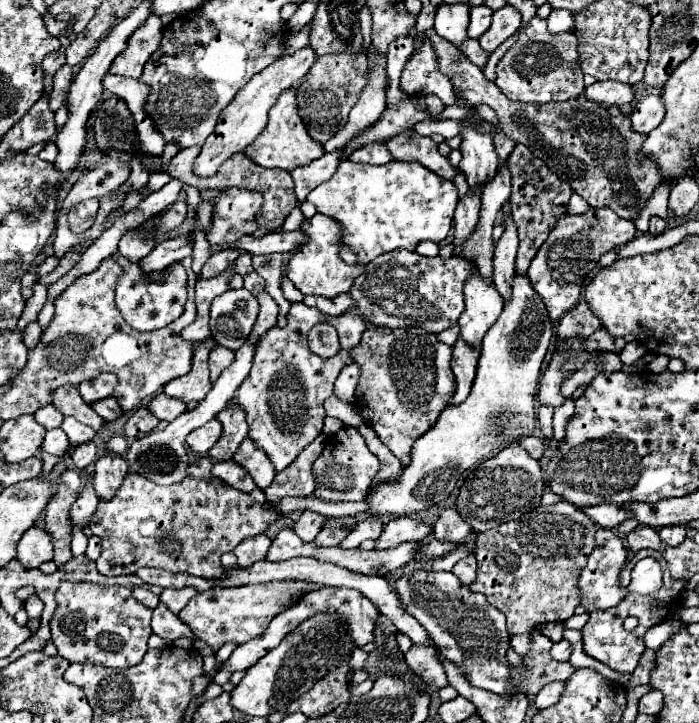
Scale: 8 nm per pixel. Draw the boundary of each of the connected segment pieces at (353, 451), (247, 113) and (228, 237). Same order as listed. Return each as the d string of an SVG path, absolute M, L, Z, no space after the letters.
M342 428L334 438L324 446L324 452L314 462L316 490L314 496L324 502L358 502L364 500L364 494L380 470L380 460L368 450L362 434L356 428Z
M306 46L292 56L276 60L272 66L256 74L256 78L252 78L252 82L248 82L248 86L244 86L244 90L240 90L240 94L236 94L236 98L232 98L232 102L220 112L216 130L206 138L200 154L194 160L194 174L200 178L214 176L224 160L228 160L232 154L242 152L248 144L252 144L258 138L258 134L266 128L268 110L276 104L280 92L300 82L308 74L314 62L316 62L316 54L312 52L310 46Z
M230 188L226 192L206 190L200 192L202 198L214 200L214 220L212 230L206 238L210 246L224 246L224 250L236 250L234 244L244 236L252 234L258 228L258 212L264 204L262 194L242 188Z

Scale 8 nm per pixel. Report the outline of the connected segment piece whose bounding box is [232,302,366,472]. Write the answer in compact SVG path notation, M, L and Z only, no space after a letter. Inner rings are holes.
M294 302L286 320L288 324L284 328L272 326L262 334L256 344L252 370L240 384L240 390L232 396L232 402L236 402L246 412L246 418L250 418L248 436L268 454L276 472L288 468L322 432L322 420L326 416L322 404L334 392L334 382L340 370L352 362L348 350L360 342L360 336L366 330L366 322L352 310L340 316L326 316L318 308L308 308L304 302ZM318 322L332 324L340 336L342 350L332 358L320 358L308 348L308 332Z

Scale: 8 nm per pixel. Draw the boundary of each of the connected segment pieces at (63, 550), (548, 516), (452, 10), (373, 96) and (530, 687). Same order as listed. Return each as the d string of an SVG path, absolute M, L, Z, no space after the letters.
M64 484L58 486L58 494L54 494L52 502L48 502L44 510L44 528L54 538L54 562L68 562L72 558L70 552L70 522L68 522L68 508L72 502L66 502L70 498L76 498Z
M560 500L542 506L532 518L504 522L496 532L480 532L474 550L478 578L470 584L470 590L486 594L488 602L504 612L512 636L544 622L564 622L580 604L576 582L594 548L596 530L598 526L580 508Z
M442 4L436 12L436 24L434 24L436 34L458 48L462 42L468 40L468 26L470 26L468 10L470 6L464 4Z
M374 50L368 52L370 62L370 80L364 88L360 100L356 102L354 110L350 112L350 120L344 130L340 130L336 136L332 136L324 146L324 152L340 150L348 140L352 140L360 130L372 126L380 114L386 108L386 96L384 96L384 84L386 84L386 60L376 56Z
M532 634L532 650L524 656L524 670L512 668L512 686L518 692L538 694L538 690L550 682L562 680L566 682L574 668L570 664L562 664L552 660L550 656L552 642L542 634Z

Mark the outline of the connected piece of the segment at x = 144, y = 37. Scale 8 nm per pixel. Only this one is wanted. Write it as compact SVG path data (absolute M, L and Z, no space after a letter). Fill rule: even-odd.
M150 14L146 22L128 38L126 50L116 56L108 72L128 78L140 78L144 64L160 48L160 40L162 40L162 20L160 16Z

